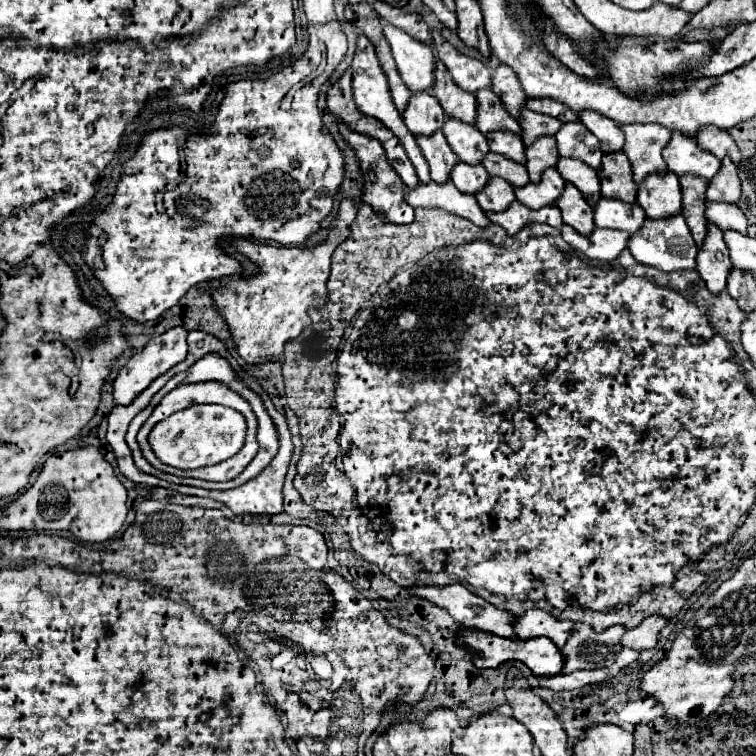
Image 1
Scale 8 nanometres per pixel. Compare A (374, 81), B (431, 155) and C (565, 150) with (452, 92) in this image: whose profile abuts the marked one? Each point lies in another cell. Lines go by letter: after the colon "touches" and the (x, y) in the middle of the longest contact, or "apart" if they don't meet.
A: apart
B: apart
C: apart

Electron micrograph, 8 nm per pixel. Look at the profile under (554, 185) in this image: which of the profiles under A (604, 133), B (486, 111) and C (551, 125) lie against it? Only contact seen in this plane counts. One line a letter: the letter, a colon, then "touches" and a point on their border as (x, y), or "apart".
A: apart
B: apart
C: apart

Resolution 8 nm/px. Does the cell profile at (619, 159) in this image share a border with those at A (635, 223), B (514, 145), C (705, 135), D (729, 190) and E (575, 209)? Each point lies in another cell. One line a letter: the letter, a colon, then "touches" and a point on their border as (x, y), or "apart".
A: touches (619, 200)
B: apart
C: apart
D: apart
E: apart

